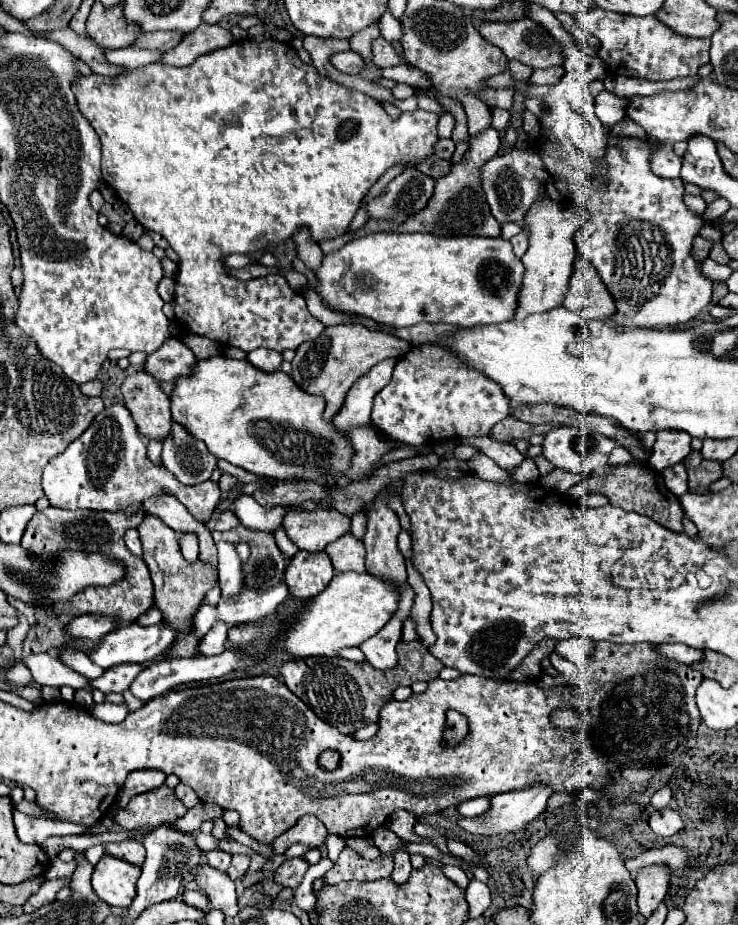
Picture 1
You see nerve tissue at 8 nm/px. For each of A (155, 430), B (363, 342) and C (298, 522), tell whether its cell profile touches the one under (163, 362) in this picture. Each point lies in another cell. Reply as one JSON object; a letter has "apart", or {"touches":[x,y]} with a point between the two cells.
{"A":{"touches":[150,373]},"B":"apart","C":"apart"}

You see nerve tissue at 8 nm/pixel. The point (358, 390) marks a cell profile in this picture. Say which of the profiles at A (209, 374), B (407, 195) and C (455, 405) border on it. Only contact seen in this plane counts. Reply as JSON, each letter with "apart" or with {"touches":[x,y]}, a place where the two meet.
{"A":{"touches":[336,428]},"B":"apart","C":{"touches":[379,391]}}

